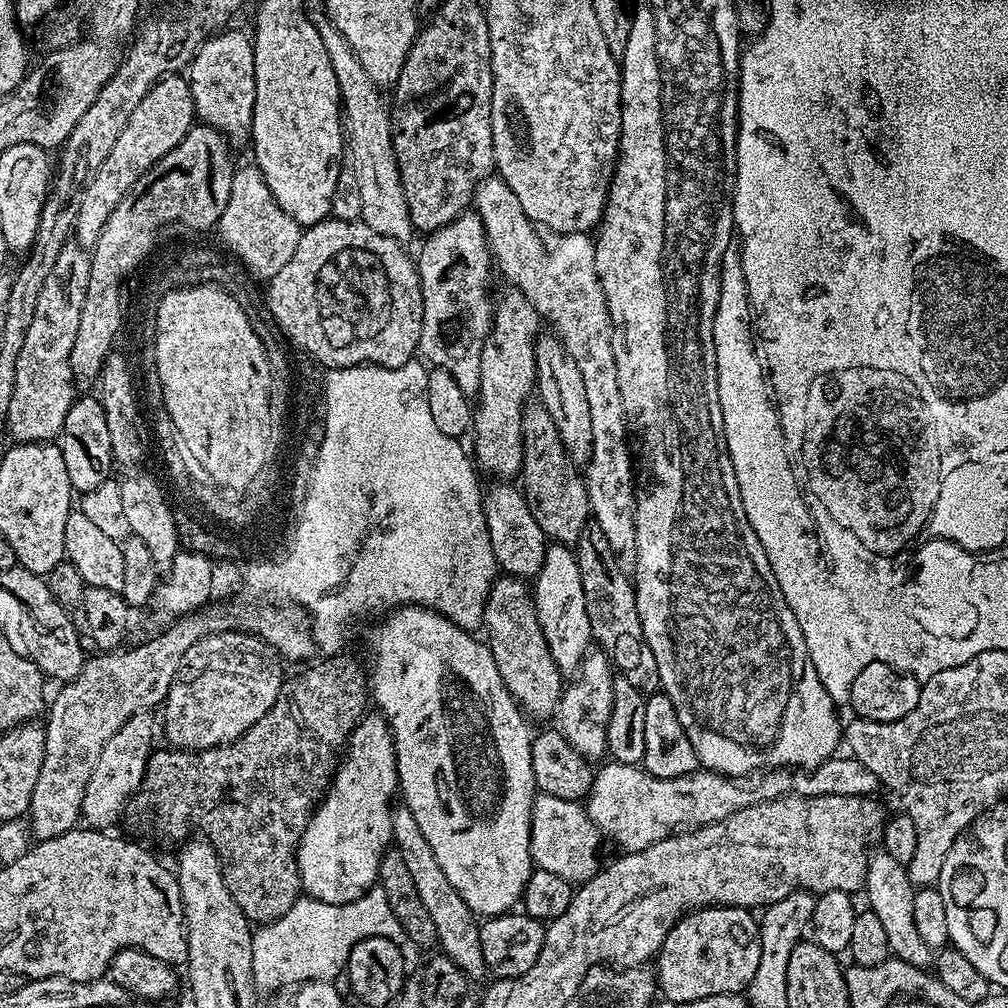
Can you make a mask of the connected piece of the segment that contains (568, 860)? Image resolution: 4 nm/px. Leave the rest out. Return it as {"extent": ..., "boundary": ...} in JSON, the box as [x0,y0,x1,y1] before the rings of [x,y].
{"extent":[531,793,601,884],"boundary":[[[537,793],[531,812],[531,856],[537,869],[557,874],[573,884],[584,883],[596,876],[600,869],[597,856],[600,840],[601,835],[585,805],[579,801]]]}

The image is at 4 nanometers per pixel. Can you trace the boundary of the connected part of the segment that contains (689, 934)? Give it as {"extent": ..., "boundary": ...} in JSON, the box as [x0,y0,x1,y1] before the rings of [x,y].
{"extent":[654,906,760,1002],"boundary":[[[719,906],[698,908],[681,916],[679,922],[666,934],[664,944],[654,960],[654,975],[663,999],[694,1002],[698,998],[710,998],[714,994],[739,993],[747,989],[758,970],[759,957],[760,929],[757,917],[749,909]]]}

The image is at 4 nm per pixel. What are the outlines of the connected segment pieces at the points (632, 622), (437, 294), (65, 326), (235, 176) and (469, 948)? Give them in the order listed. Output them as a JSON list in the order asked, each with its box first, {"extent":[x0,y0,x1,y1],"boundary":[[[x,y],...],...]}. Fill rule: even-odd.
[{"extent":[574,522,661,694],"boundary":[[[590,522],[582,530],[578,542],[574,545],[574,555],[578,562],[578,570],[582,574],[582,590],[586,598],[586,614],[590,618],[590,630],[595,647],[603,652],[612,661],[612,667],[619,675],[631,682],[639,692],[651,694],[661,691],[660,675],[658,674],[658,662],[654,662],[654,650],[644,637],[642,622],[636,605],[636,590],[633,581],[623,572],[621,561],[616,559],[614,550],[610,550],[610,542],[606,540],[606,534],[602,534],[602,526]]]},{"extent":[415,210,494,398],"boundary":[[[465,210],[423,240],[420,260],[418,256],[415,261],[424,303],[418,352],[431,367],[454,374],[462,394],[472,398],[480,391],[482,350],[494,315],[494,296],[492,300],[488,293],[490,255],[483,220],[475,210]]]},{"extent":[6,242,91,444],"boundary":[[[75,242],[64,244],[62,250],[58,250],[54,270],[50,270],[42,286],[42,294],[38,294],[34,322],[30,322],[30,330],[26,330],[26,342],[22,342],[22,350],[18,353],[18,366],[14,370],[14,394],[10,398],[6,417],[13,441],[22,444],[52,442],[64,428],[66,414],[78,392],[70,370],[70,350],[78,335],[82,302],[86,302],[91,261],[89,249]]]},{"extent":[218,167,302,278],"boundary":[[[237,167],[232,173],[230,182],[230,202],[226,210],[222,210],[222,218],[218,225],[218,233],[224,244],[236,255],[235,259],[251,273],[253,277],[270,278],[290,262],[294,250],[298,250],[298,242],[302,235],[301,225],[290,218],[278,206],[274,194],[270,194],[270,186],[266,186],[266,178],[259,168]]]},{"extent":[392,805,488,984],"boundary":[[[399,805],[393,809],[392,814],[392,838],[397,852],[402,854],[405,865],[413,877],[421,901],[425,904],[430,918],[434,921],[437,943],[441,953],[448,956],[469,980],[478,984],[480,980],[488,976],[488,967],[482,955],[479,921],[474,912],[466,906],[461,895],[450,885],[450,880],[443,873],[430,842],[418,827],[414,814],[407,805]]]}]

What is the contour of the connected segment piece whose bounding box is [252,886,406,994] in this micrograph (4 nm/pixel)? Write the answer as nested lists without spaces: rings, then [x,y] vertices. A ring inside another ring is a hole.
[[[378,886],[369,888],[349,904],[327,904],[301,895],[281,920],[253,931],[254,982],[261,993],[275,994],[281,988],[305,984],[307,980],[335,981],[336,975],[348,967],[350,950],[371,936],[381,936],[399,945],[406,940],[394,910],[390,910],[390,902],[386,902],[386,894]]]

